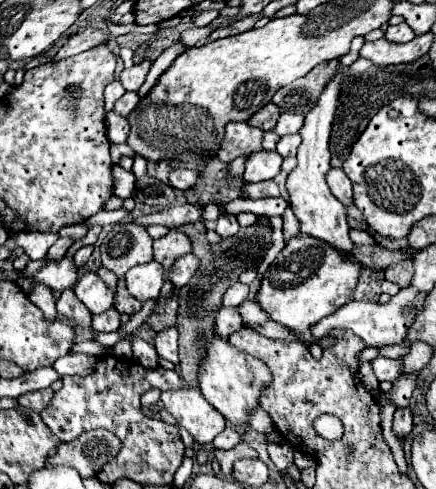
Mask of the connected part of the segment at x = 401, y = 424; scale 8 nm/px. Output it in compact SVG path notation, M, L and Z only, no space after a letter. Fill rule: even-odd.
M410 408L396 410L392 432L394 432L396 438L406 438L412 432L412 412L410 412Z

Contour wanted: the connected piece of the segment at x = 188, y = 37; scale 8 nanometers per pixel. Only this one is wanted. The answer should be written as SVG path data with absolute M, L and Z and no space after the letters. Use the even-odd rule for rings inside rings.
M208 26L186 30L186 32L182 34L182 42L184 42L186 46L190 46L190 48L192 48L192 46L198 46L198 44L202 44L200 40L204 40L210 32L212 32L212 28L208 28Z

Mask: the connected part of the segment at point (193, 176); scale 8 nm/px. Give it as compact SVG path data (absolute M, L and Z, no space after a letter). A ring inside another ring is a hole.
M176 168L170 174L170 184L174 188L180 188L180 190L196 188L200 184L200 180L202 180L202 174L194 172L194 170L188 170L188 168Z

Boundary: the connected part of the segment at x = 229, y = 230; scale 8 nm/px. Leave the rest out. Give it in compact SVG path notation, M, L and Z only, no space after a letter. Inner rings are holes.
M222 214L216 222L216 232L222 236L222 238L228 238L228 236L234 236L238 232L238 220L234 214Z

